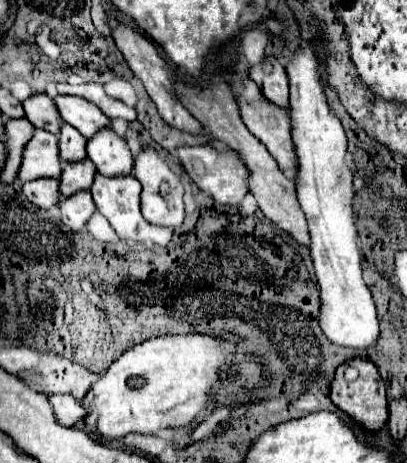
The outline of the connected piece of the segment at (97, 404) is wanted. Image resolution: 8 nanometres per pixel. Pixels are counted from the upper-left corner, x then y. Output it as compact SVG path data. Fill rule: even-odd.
M195 333L165 335L127 349L111 363L107 373L93 383L83 401L77 401L71 395L51 395L49 403L59 425L75 427L83 421L91 433L97 433L105 441L123 439L129 433L153 435L159 429L183 427L195 419L195 415L207 405L209 393L215 391L211 379L219 379L223 363L235 363L239 375L247 379L249 387L261 385L259 371L263 371L263 363L239 351L223 351L221 339ZM83 415L87 417L83 419Z

